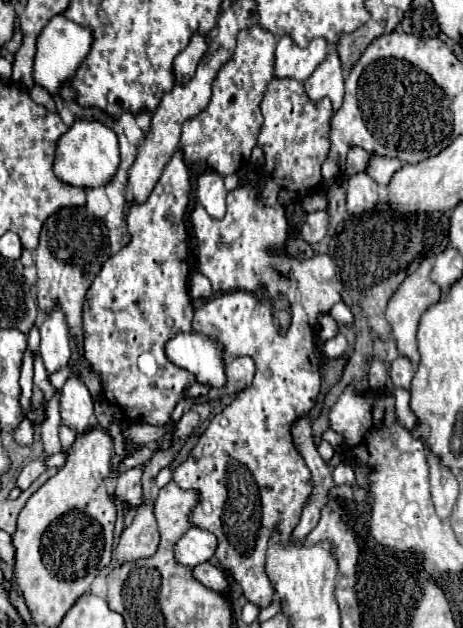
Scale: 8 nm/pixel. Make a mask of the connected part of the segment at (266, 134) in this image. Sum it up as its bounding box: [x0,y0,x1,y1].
[173,78,341,608]

